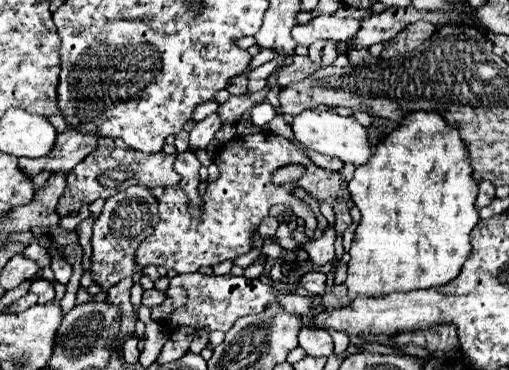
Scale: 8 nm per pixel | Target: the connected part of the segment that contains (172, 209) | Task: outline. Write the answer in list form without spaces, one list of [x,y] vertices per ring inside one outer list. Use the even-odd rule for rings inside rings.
[[[254,133],[240,139],[232,139],[226,145],[218,147],[220,151],[214,155],[214,163],[220,169],[218,181],[210,183],[206,193],[202,195],[202,217],[200,221],[192,217],[190,213],[190,201],[188,195],[176,185],[168,187],[162,197],[158,197],[158,213],[160,223],[156,225],[154,233],[140,243],[136,251],[136,261],[146,265],[162,265],[164,269],[174,269],[176,273],[194,273],[198,267],[216,265],[222,261],[232,261],[242,253],[250,251],[250,237],[262,223],[262,219],[268,215],[270,205],[274,203],[286,203],[290,209],[304,219],[304,227],[310,231],[316,231],[316,215],[312,209],[296,199],[292,195],[294,187],[306,189],[314,199],[324,199],[330,205],[334,199],[350,199],[350,191],[346,185],[342,185],[340,173],[328,173],[320,167],[316,167],[306,155],[302,155],[294,143],[280,135],[272,133]],[[286,165],[302,165],[306,167],[306,175],[302,175],[298,181],[290,181],[286,185],[274,185],[272,183],[272,171],[286,167]]]

